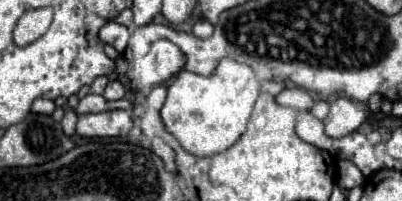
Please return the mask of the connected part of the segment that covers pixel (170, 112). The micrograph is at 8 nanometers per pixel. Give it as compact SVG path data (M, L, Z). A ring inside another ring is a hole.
M220 59L212 75L196 75L180 71L168 87L168 97L162 107L166 129L192 155L214 155L234 145L246 131L252 107L260 95L260 81L254 71L234 59Z

